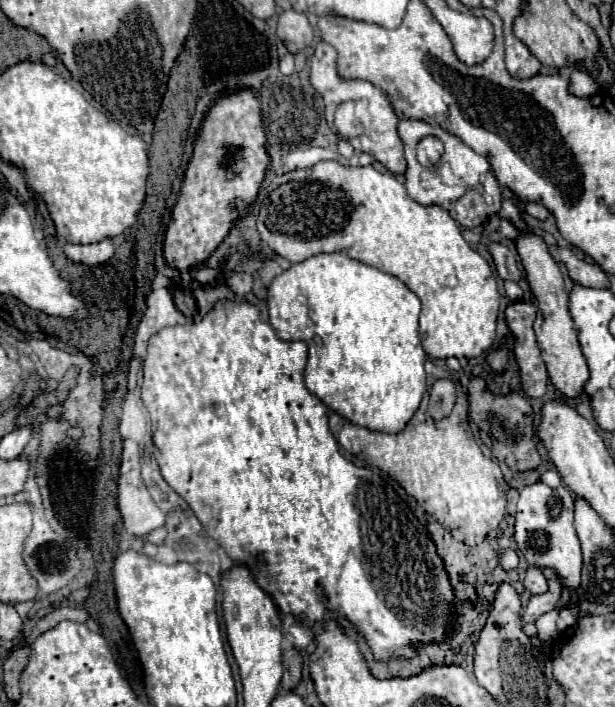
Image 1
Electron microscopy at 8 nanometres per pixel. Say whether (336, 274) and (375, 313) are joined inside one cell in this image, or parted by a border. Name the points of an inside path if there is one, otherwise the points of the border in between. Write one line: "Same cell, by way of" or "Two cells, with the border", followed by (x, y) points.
Same cell, by way of (347, 302)

